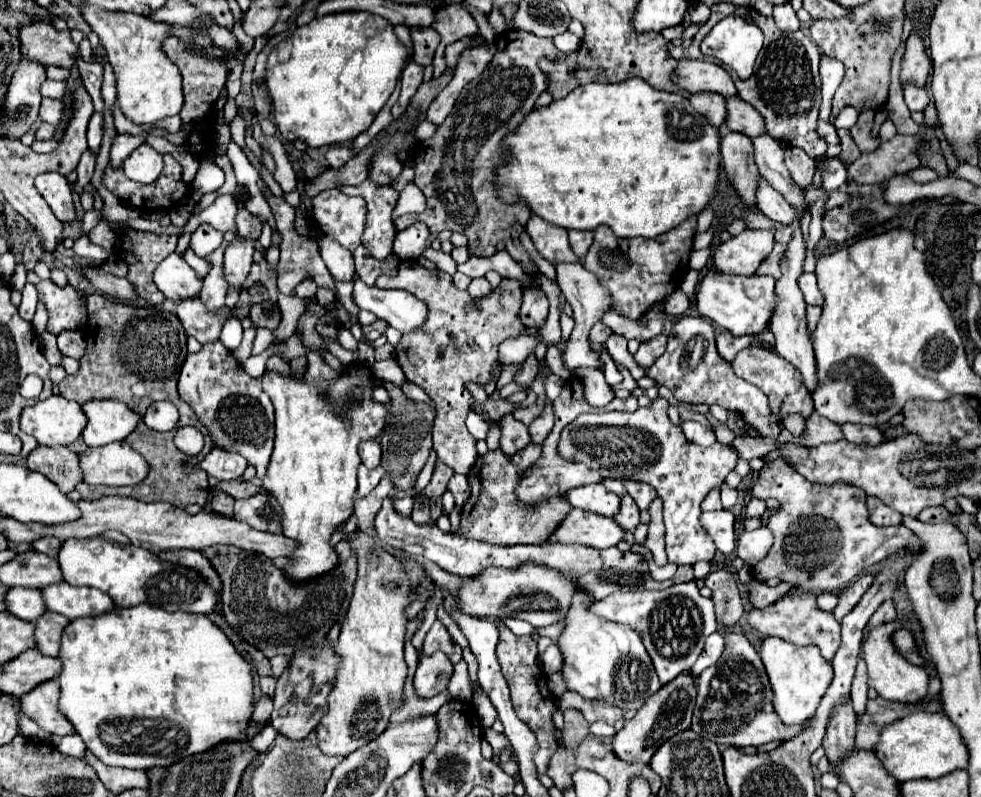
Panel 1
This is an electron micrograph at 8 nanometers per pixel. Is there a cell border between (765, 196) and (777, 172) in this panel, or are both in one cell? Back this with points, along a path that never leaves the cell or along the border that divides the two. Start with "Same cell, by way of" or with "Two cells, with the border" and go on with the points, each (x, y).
Two cells, with the border (761, 177), (764, 177), (772, 188), (777, 190), (783, 196), (783, 199), (788, 201), (788, 204), (793, 206), (793, 209), (797, 211), (797, 218)

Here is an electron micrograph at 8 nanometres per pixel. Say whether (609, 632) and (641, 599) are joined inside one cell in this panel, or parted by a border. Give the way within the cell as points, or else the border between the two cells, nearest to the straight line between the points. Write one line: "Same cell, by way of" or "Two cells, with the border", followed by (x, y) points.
Two cells, with the border (593, 601), (593, 603), (589, 603), (589, 611), (592, 614), (616, 624), (628, 625), (641, 636), (659, 676), (661, 685)

